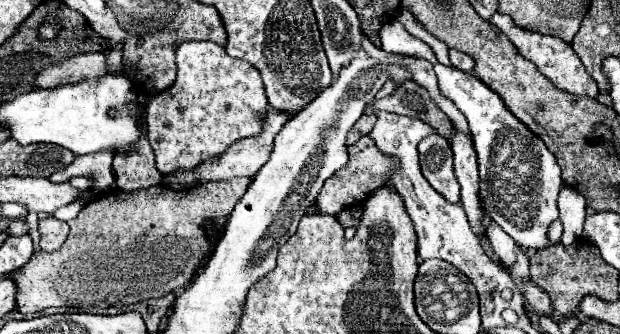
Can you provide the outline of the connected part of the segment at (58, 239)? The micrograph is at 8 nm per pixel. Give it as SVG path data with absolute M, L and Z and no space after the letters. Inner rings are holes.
M46 216L38 220L38 232L40 232L40 248L46 252L54 252L64 244L68 236L68 224L56 220L54 216Z

